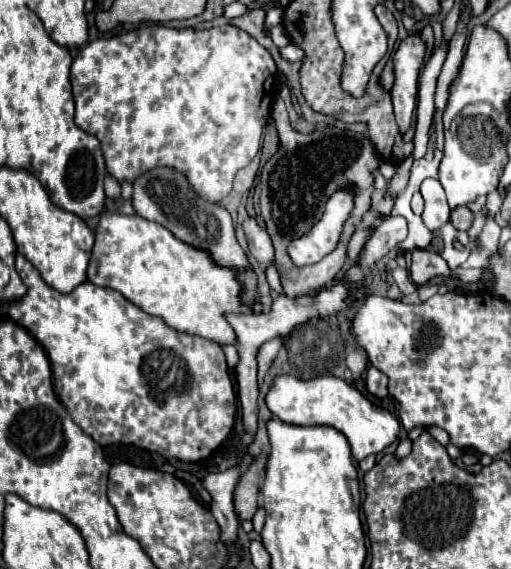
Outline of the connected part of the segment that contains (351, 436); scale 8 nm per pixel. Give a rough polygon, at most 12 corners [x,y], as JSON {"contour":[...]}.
{"contour":[[335,376],[273,380],[265,404],[295,426],[333,426],[355,460],[399,420]]}

